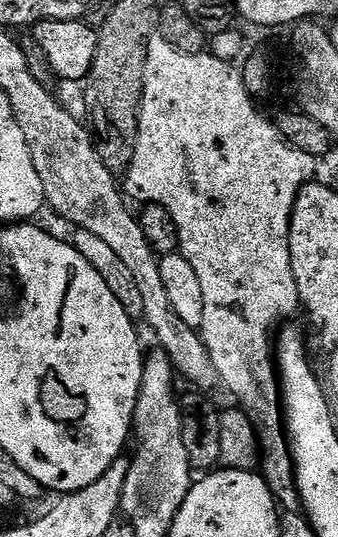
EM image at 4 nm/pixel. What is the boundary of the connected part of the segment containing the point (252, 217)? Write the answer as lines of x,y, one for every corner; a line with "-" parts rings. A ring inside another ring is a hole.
157,34
149,42
149,61
145,63
145,89
141,95
141,117
139,118
139,138
135,146
135,158
131,162
129,171
123,176
123,192
130,201
141,200
142,205
158,204
163,206
175,218
177,227
177,239
181,255
191,262
195,274
199,274
199,286
203,289
203,322
200,326
201,340
207,346
211,358
217,367
217,377
220,383
234,396
241,411
251,418
251,422
257,431
259,446
261,447
260,475
265,477
271,494
277,499
278,505
285,506
288,500
296,501
297,474
293,463
293,450
289,443
289,433
285,423
283,411
283,393
279,379
279,368
275,363
275,333
279,326
284,325
293,315
297,308
302,307
301,295
295,286
295,274
291,270
291,250
289,249
289,227
291,226
291,214
295,206
295,198
304,184
310,183
317,172
318,161
311,154
303,154
295,146
291,146
277,133
277,125
272,119
260,116
253,109
254,97
249,95
242,69
236,63
221,61
219,58
202,54
192,56
183,54
166,42
164,36

